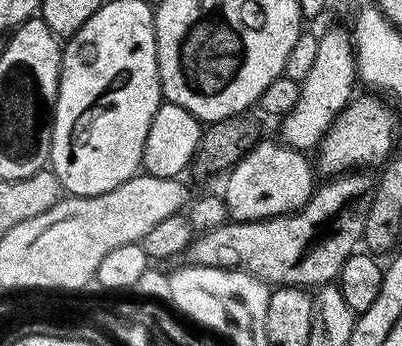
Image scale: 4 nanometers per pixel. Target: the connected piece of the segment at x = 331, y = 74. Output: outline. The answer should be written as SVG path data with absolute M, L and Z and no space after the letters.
M332 28L325 36L319 37L314 66L310 68L310 74L306 74L306 78L299 81L299 86L300 97L295 102L294 108L279 121L278 136L291 148L307 153L308 148L315 149L325 134L332 129L340 113L352 103L354 93L357 91L355 88L358 88L356 52L352 48L352 38L347 31L339 32L338 29Z

